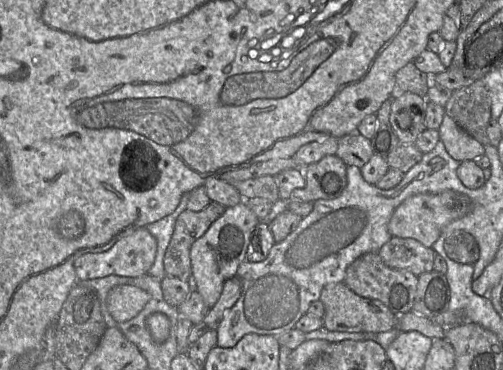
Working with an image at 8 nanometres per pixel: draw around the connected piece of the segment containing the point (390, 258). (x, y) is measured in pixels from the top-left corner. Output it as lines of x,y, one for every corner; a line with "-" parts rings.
391,237
378,254
388,267
405,269
416,276
433,270
435,251
412,238

